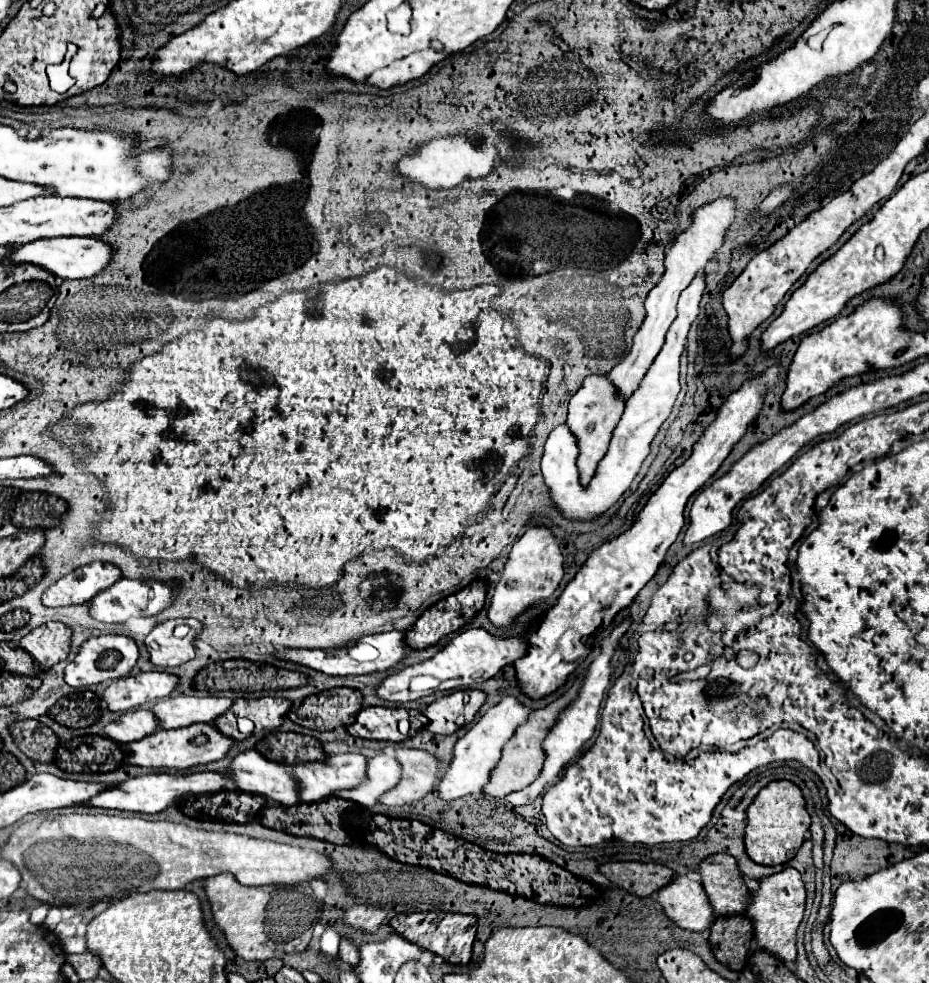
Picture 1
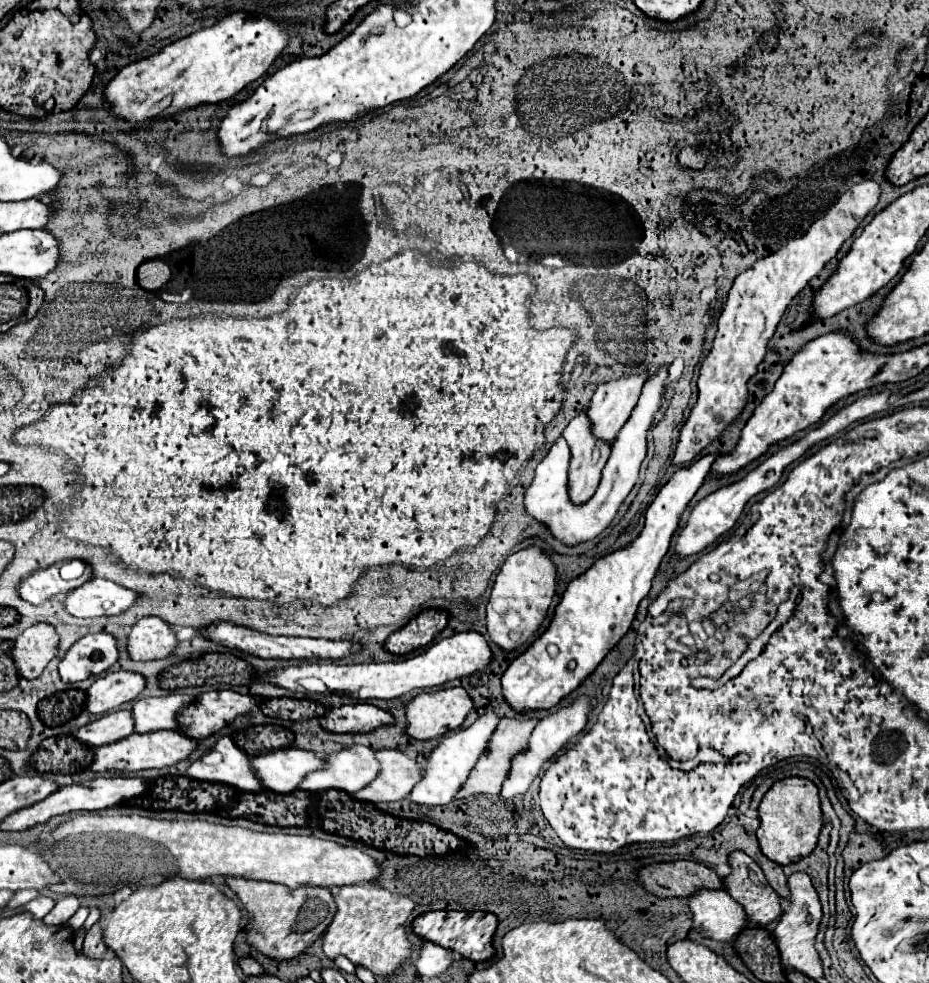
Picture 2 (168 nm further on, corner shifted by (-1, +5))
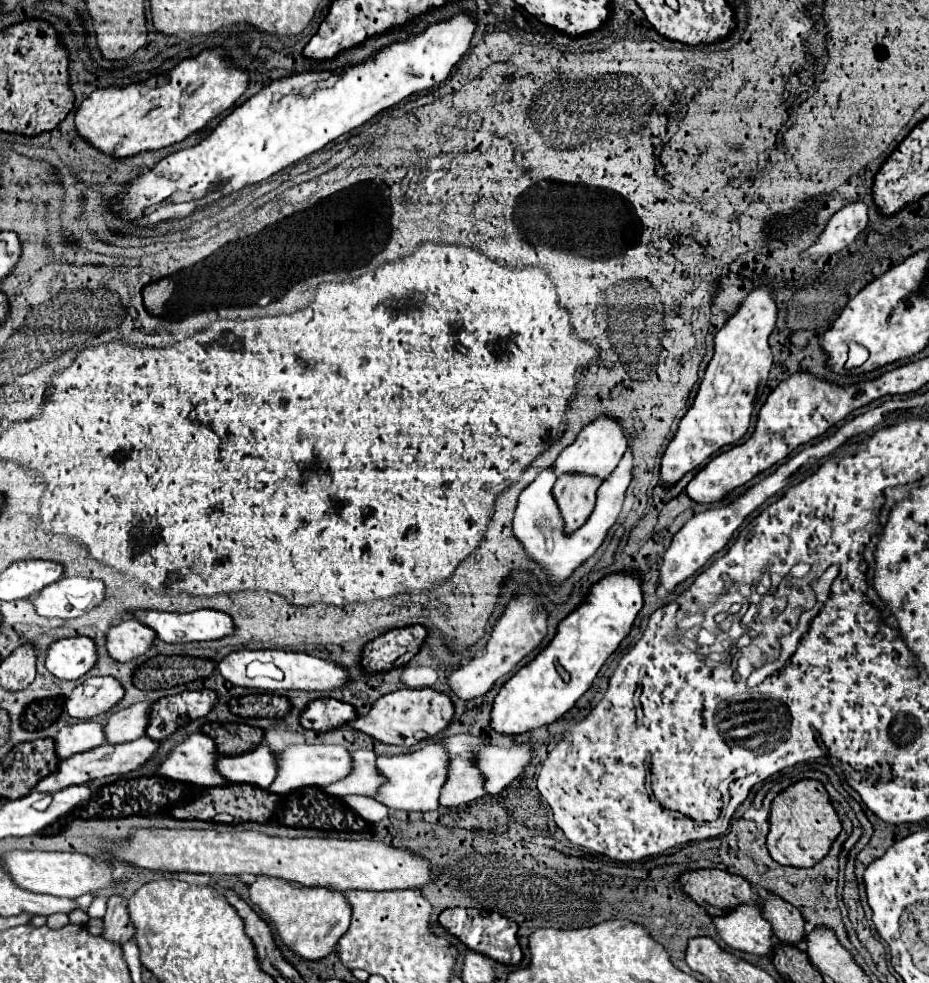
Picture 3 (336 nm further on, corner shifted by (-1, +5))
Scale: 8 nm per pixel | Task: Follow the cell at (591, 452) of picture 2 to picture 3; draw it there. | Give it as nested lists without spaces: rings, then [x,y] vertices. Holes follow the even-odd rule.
[[[563,473],[557,477],[553,497],[565,519],[565,531],[579,529],[593,511],[595,493],[601,481],[597,477],[585,477],[585,473]]]

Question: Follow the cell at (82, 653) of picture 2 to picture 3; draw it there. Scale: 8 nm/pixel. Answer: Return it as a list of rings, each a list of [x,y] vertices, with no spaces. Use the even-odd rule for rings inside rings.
[[[89,637],[59,639],[47,653],[47,669],[65,681],[73,681],[91,671],[97,663],[97,645]]]

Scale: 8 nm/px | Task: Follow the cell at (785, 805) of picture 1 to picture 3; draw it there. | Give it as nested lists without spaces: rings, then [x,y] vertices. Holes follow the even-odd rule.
[[[801,779],[783,789],[771,803],[767,849],[779,865],[813,867],[827,855],[839,831],[841,821],[831,805],[829,793],[825,791],[823,783],[815,779]]]

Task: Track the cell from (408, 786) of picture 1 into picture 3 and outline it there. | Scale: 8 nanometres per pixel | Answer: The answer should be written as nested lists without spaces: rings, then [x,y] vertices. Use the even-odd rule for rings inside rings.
[[[357,749],[351,755],[353,755],[353,771],[349,773],[349,777],[345,781],[337,781],[323,789],[335,797],[345,797],[355,793],[373,797],[373,793],[377,793],[377,789],[381,787],[381,781],[385,781],[385,777],[377,773],[375,765],[377,755],[367,749]]]

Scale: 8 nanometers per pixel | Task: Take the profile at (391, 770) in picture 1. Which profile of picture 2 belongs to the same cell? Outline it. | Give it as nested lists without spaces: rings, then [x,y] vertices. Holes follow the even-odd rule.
[[[353,745],[339,753],[331,753],[325,757],[327,765],[319,771],[309,773],[299,789],[309,793],[319,793],[325,789],[341,789],[347,793],[355,793],[355,789],[363,789],[377,775],[377,761],[373,757],[373,749],[365,745]]]

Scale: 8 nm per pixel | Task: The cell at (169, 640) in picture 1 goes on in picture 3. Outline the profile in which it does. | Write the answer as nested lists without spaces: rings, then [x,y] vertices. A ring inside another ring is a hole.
[[[125,619],[119,625],[113,625],[107,633],[107,651],[117,661],[131,661],[145,655],[155,641],[153,629],[143,625],[137,619]]]

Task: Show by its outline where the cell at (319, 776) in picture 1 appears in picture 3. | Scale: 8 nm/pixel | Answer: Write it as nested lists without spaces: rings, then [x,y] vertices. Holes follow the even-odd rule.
[[[259,745],[243,755],[219,757],[217,771],[231,783],[249,783],[267,789],[277,777],[277,755],[267,745]]]

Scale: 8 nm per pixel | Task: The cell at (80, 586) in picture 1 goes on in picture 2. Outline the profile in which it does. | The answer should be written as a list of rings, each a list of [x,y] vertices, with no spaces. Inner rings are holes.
[[[53,563],[53,565],[45,567],[45,569],[33,571],[25,579],[21,579],[17,593],[19,593],[21,599],[37,605],[37,603],[43,603],[45,599],[51,599],[51,597],[57,597],[57,595],[65,595],[69,589],[75,589],[81,583],[89,581],[89,579],[91,579],[91,573],[85,573],[79,579],[65,581],[59,575],[59,565]]]

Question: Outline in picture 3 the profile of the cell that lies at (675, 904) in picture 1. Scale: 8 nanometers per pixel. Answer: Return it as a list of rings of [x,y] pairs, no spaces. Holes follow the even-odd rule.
[[[739,905],[725,917],[713,917],[713,925],[719,939],[737,951],[769,955],[777,943],[777,939],[773,941],[771,925],[755,905]]]

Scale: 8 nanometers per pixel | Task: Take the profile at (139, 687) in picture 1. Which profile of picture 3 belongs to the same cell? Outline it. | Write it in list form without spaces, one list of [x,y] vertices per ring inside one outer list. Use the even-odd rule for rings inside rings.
[[[89,677],[71,693],[67,701],[67,713],[75,719],[93,719],[101,713],[107,713],[123,697],[125,689],[115,677]]]

